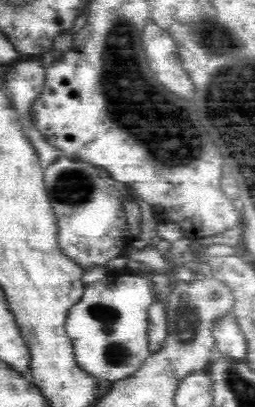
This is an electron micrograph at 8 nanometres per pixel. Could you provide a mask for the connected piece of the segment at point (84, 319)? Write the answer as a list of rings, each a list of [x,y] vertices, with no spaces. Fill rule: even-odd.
[[[109,273],[104,279],[87,286],[84,297],[72,308],[66,328],[69,338],[73,341],[74,353],[81,368],[88,370],[93,376],[105,378],[104,380],[113,383],[129,378],[141,369],[149,358],[147,347],[149,309],[156,300],[153,285],[149,275]]]

